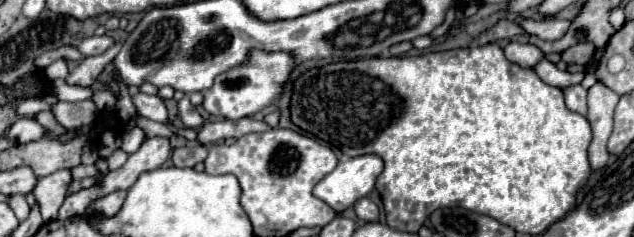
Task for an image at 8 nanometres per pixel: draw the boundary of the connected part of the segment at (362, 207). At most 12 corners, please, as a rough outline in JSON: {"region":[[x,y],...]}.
{"region":[[371,197],[355,203],[361,221],[377,221],[379,205]]}

